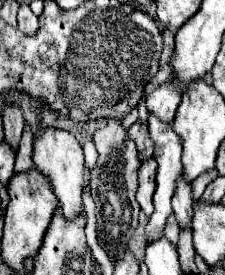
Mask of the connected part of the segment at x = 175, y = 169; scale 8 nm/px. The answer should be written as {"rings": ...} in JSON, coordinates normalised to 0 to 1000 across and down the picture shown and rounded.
{"rings":[[[662,422],[662,495],[689,531],[680,575],[698,582],[698,640],[689,640],[698,691],[680,713],[689,771],[671,778],[653,815],[653,873],[689,880],[724,865],[742,793],[769,785],[760,720],[778,705],[787,655],[813,625],[813,596],[804,596],[796,495],[769,480],[751,451],[724,451],[689,422]]]}

